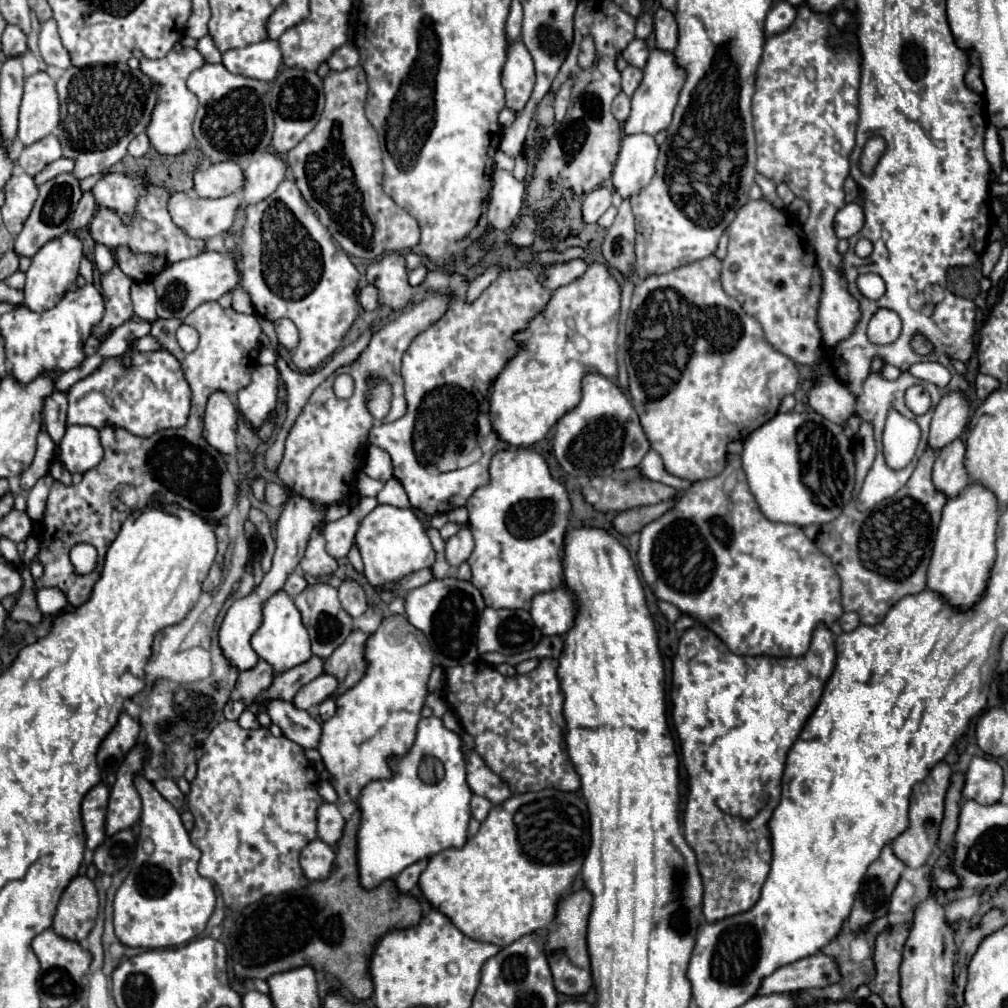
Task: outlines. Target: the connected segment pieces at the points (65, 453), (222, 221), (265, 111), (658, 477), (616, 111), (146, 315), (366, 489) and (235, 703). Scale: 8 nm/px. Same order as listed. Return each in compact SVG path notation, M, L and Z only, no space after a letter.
M68 426L60 442L60 460L70 472L86 472L102 460L100 434L92 426Z
M172 192L168 198L168 212L176 226L180 226L190 238L208 240L230 230L238 204L238 194L206 200L194 198L186 192Z
M206 64L188 76L188 88L200 100L194 120L194 136L206 158L224 162L246 152L270 148L274 122L263 81L233 75L222 64Z
M650 450L650 452L644 456L644 460L638 464L638 472L640 472L640 476L644 476L644 478L648 478L648 480L652 480L652 482L660 482L660 484L672 486L672 488L676 488L676 490L686 490L686 488L690 486L688 480L670 476L670 474L664 470L662 460L660 460L660 456L658 456L654 450Z
M620 92L620 94L614 98L612 114L616 116L616 120L618 120L620 124L626 122L626 118L628 118L628 114L630 114L630 98L628 98L624 92Z
M134 282L130 290L134 314L146 322L154 322L156 316L156 292L150 282Z
M358 472L358 490L362 496L376 496L380 492L380 488L384 486L380 480L374 480L370 476L366 476L364 472Z
M258 660L258 664L250 670L244 670L238 674L236 686L230 692L230 700L224 706L224 716L228 720L238 720L238 716L252 706L256 696L266 690L274 680L274 670L268 662Z

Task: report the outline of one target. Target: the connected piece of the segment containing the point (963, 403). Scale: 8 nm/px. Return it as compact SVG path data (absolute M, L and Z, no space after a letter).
M950 392L940 400L934 410L928 446L934 452L940 452L946 444L960 438L968 422L968 400L962 392Z

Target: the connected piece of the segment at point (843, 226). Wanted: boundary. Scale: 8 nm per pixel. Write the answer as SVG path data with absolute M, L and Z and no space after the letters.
M846 204L834 218L834 232L838 238L854 236L864 224L864 212L858 204Z

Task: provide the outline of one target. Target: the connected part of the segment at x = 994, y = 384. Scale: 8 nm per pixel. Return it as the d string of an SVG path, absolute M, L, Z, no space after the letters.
M986 374L976 376L976 394L980 400L984 400L988 394L992 394L992 390L998 390L1000 386L1002 384L992 376L986 376Z

